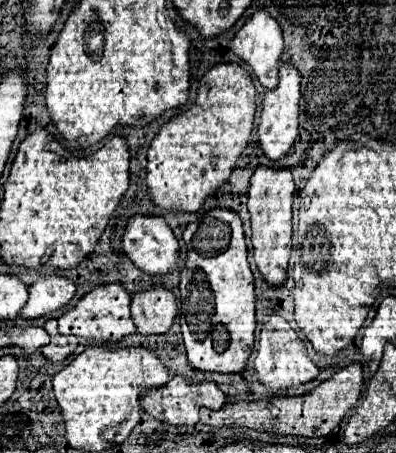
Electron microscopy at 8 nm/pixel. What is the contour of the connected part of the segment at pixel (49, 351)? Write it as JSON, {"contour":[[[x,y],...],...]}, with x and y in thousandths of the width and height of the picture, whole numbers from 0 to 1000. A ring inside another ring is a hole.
{"contour":[[[129,755],[129,759],[109,764],[109,768],[104,768],[104,777],[109,777],[109,786],[114,786],[119,795],[129,795],[134,804],[144,804],[144,799],[164,795],[169,786],[179,786],[179,781],[189,777],[189,764],[194,764],[194,759],[164,759],[164,764],[144,764],[139,755]]]}

